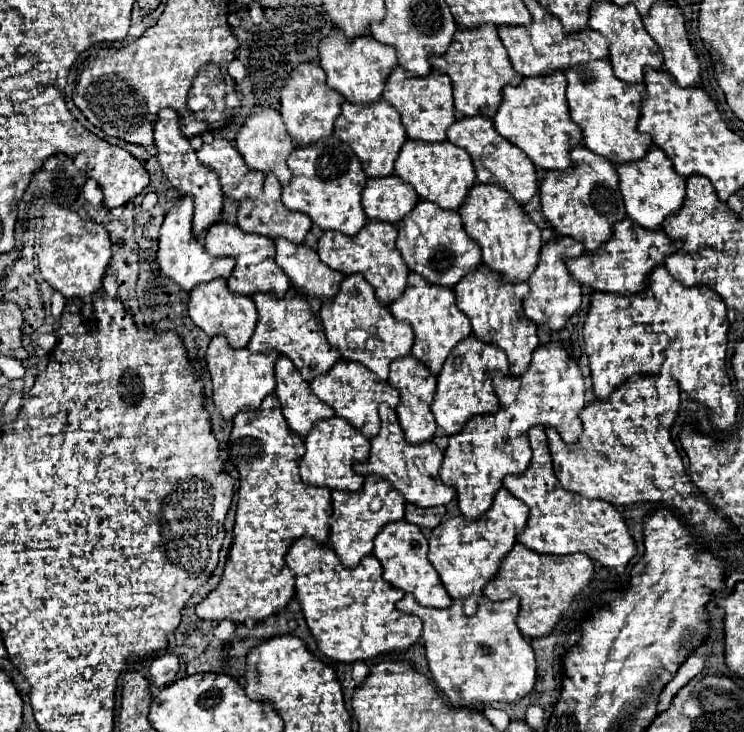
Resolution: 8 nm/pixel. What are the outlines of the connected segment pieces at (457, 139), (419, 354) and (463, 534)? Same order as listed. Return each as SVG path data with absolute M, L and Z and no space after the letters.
M464 116L460 120L456 120L450 128L448 128L448 140L460 148L464 148L474 162L476 168L476 180L482 184L496 184L506 188L518 202L526 204L536 192L536 170L534 164L528 160L528 156L516 148L514 144L510 144L506 138L502 138L496 128L492 118L484 118L484 116Z
M410 272L408 276L408 286L400 298L396 298L390 304L390 312L396 320L406 320L414 328L414 346L412 346L412 356L424 362L434 374L440 374L440 368L444 360L448 358L450 350L464 340L468 334L472 334L472 326L468 316L456 306L454 290L428 284L426 278L420 274Z
M500 486L490 510L480 518L468 520L464 516L454 516L432 528L428 538L428 560L440 574L450 596L460 598L464 602L466 616L472 616L476 612L476 602L480 600L486 582L496 576L500 560L516 544L516 536L522 534L522 530L526 528L526 520L528 506L522 500L514 498L504 486Z

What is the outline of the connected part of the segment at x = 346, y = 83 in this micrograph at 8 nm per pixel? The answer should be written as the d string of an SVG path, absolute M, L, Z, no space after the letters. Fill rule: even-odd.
M334 30L336 34L326 36L320 44L320 64L328 76L328 86L340 92L352 104L370 104L382 98L384 82L388 74L398 66L396 50L388 44L376 42L370 34L362 34L356 40L348 40L342 30Z

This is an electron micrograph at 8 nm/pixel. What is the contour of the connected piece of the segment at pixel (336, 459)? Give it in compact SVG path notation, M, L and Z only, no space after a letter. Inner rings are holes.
M338 416L320 420L312 426L304 444L306 444L306 454L300 460L300 478L304 482L314 486L326 486L332 490L346 490L346 492L354 492L362 488L364 476L354 472L354 464L364 462L364 458L368 458L370 440L360 430L356 430L350 422Z

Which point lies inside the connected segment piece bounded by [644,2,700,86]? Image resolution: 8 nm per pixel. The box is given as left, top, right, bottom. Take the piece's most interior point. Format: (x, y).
(664, 21)

